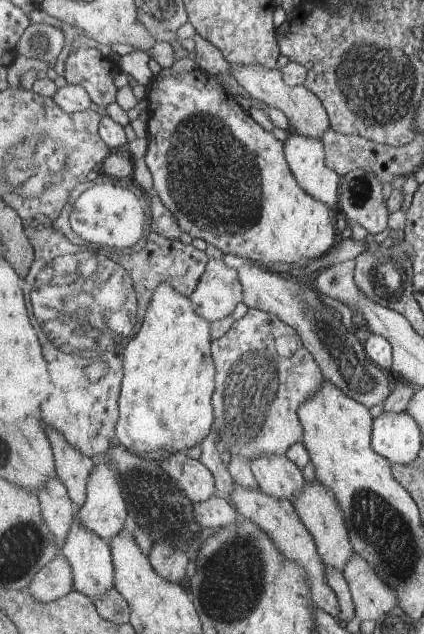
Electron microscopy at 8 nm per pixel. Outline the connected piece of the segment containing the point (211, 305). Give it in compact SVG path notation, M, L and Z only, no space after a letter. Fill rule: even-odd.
M210 259L206 272L202 275L198 288L193 292L195 311L211 323L231 316L235 307L244 301L244 285L239 279L239 272L228 266L223 259Z

